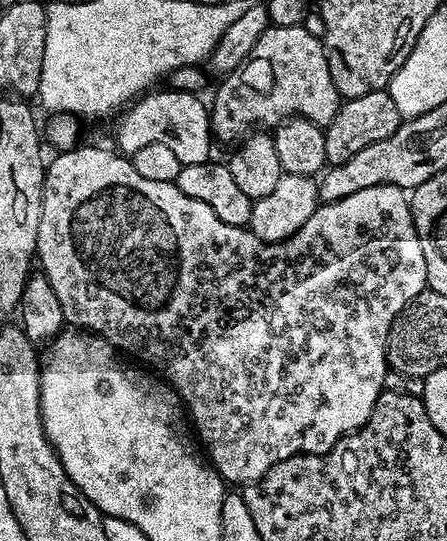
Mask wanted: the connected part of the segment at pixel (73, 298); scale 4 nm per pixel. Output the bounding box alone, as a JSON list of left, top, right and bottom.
[35,145,428,485]

